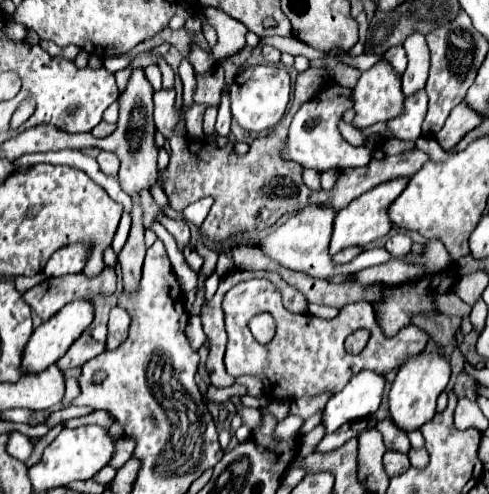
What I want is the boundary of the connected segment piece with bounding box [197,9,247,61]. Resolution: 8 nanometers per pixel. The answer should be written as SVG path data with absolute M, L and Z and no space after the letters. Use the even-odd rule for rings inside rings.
M205 9L197 15L203 23L209 23L217 32L217 44L213 48L213 57L216 61L223 61L245 47L247 29L229 15L223 15L217 9Z

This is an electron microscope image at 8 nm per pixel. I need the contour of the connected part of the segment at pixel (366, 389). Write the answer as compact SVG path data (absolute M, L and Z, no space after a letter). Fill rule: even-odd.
M373 371L357 373L343 391L329 399L321 423L325 431L333 433L343 423L365 419L367 415L371 417L381 405L385 383L385 375L377 375Z

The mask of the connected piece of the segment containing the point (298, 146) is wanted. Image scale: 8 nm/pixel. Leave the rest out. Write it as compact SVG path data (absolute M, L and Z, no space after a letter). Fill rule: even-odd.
M327 83L325 89L311 101L307 101L293 117L293 123L289 127L289 137L285 143L285 149L281 151L283 159L299 163L303 169L315 169L315 171L329 171L329 169L353 169L353 167L365 167L371 161L371 149L375 143L379 143L379 135L371 137L371 143L365 147L353 147L349 145L339 129L337 121L343 117L347 109L351 109L353 97L351 89L343 89L337 83Z

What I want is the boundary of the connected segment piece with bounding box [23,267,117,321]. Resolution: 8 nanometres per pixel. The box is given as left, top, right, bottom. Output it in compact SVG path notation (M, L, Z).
M105 267L105 271L97 277L85 277L83 273L51 277L33 289L29 289L23 299L31 305L31 309L43 319L51 319L59 309L75 299L95 299L95 295L113 295L117 285L117 275L113 267Z

